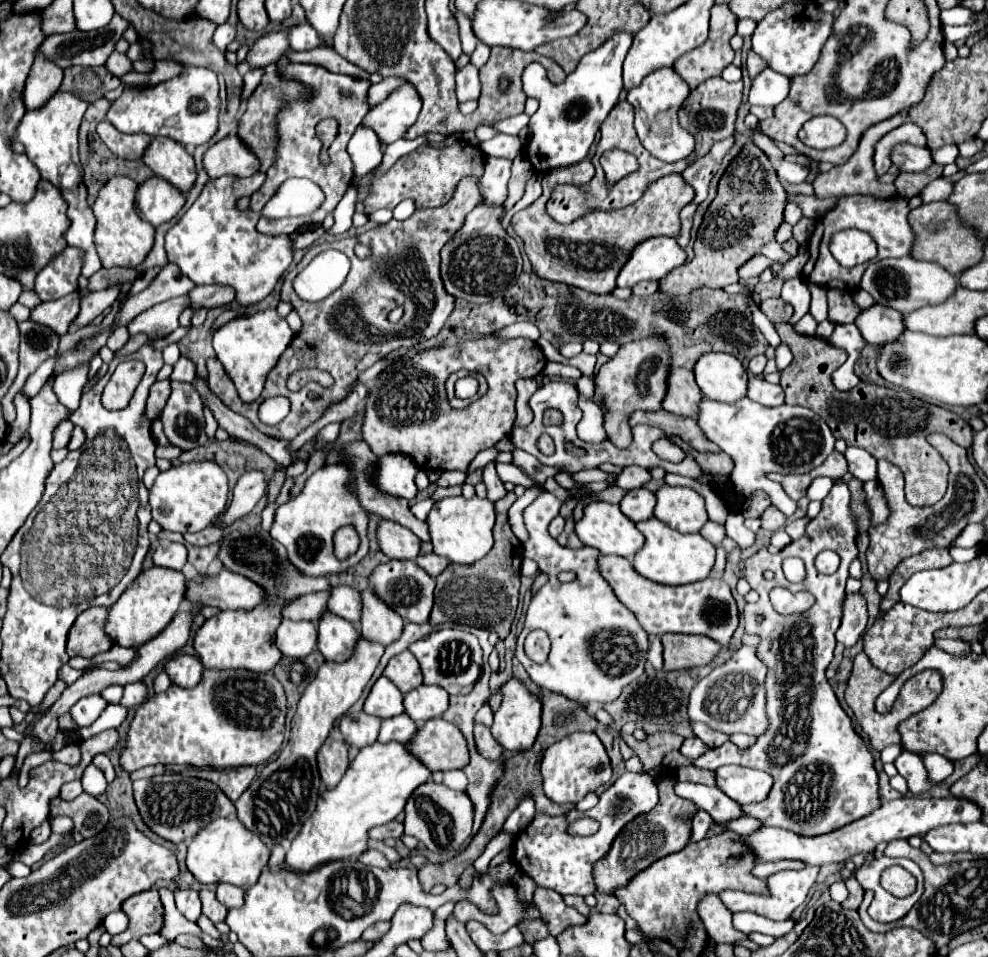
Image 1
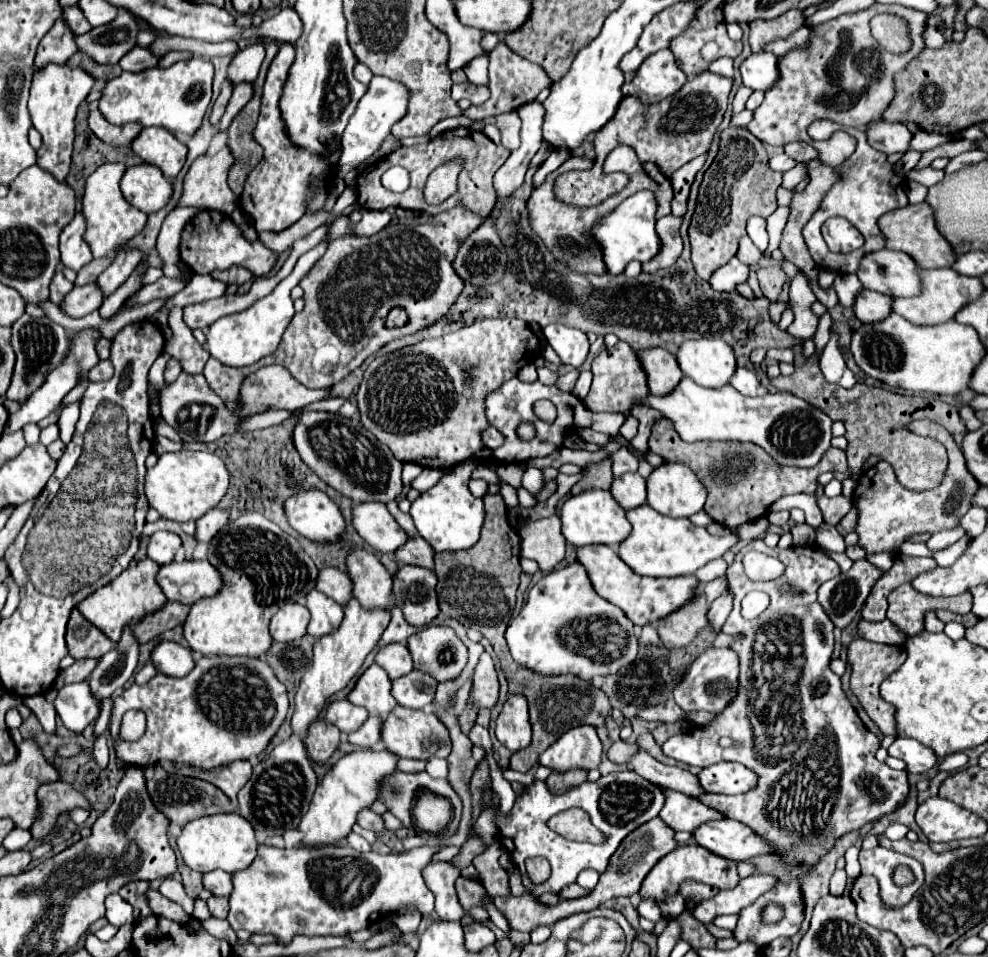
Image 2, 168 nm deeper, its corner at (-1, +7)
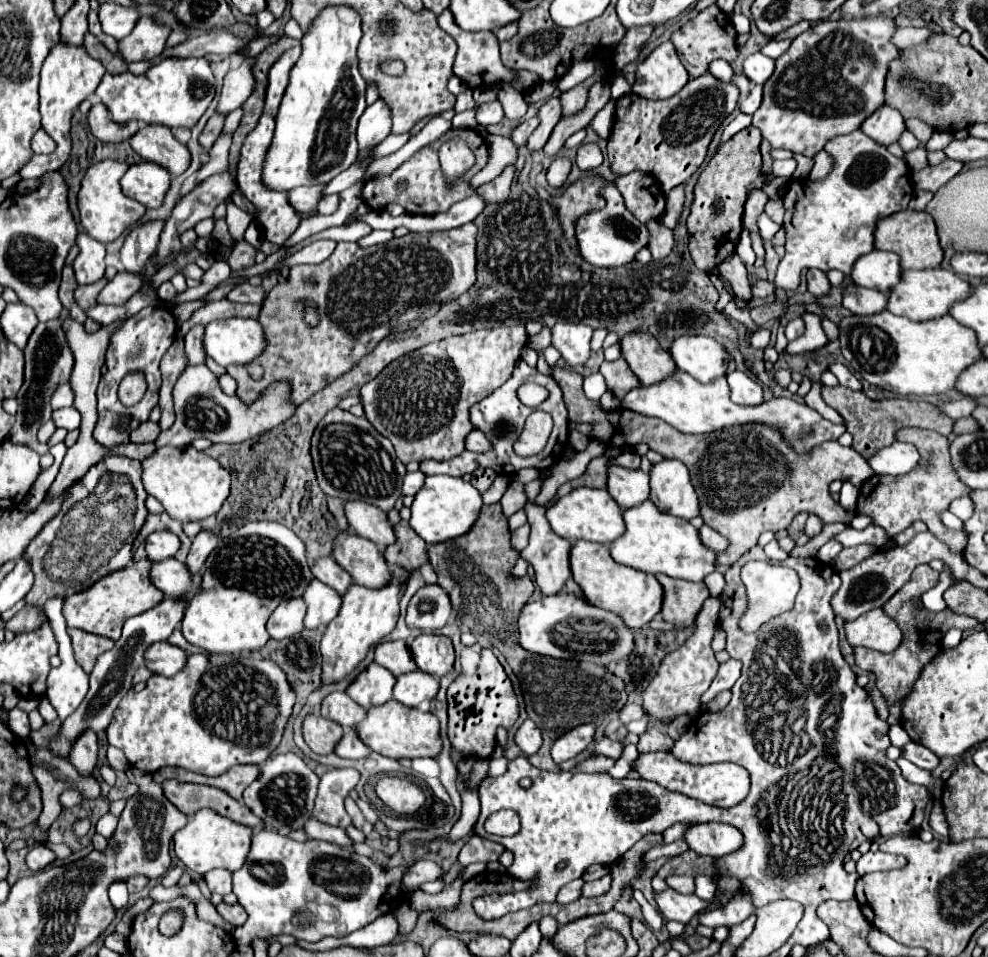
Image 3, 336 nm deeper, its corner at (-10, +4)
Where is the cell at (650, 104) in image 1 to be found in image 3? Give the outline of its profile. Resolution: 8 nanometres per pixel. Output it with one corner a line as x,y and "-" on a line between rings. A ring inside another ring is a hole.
670,41
656,47
636,71
632,91
646,99
668,99
688,83
688,71

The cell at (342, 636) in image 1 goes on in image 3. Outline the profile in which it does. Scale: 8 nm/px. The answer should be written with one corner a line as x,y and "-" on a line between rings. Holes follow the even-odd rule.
314,579
314,583
310,583
310,587
306,589
304,601
308,605
308,613
304,619
306,629
318,629
320,625
328,625
330,621
334,621
342,605
340,595
332,587
318,583
318,579

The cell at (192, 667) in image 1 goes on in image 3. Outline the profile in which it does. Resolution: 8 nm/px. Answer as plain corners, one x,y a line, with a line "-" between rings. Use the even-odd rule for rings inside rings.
168,641
154,643
146,651
146,667
152,673
164,675
164,677
174,677
178,671
186,667
186,661
188,661
186,651
182,651
176,645
170,645

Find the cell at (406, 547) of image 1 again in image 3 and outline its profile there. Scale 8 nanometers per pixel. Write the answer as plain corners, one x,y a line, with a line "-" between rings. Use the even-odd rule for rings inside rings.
362,501
346,503
346,519
356,535
374,541
382,549
396,543
394,525
388,521
386,511
370,503
362,503

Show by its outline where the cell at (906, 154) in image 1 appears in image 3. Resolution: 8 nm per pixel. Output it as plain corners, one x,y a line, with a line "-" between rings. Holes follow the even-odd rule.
884,105
874,115
870,115
866,123
862,123
862,131
876,143
888,147
892,143
898,143
898,139
906,131
906,123
896,109

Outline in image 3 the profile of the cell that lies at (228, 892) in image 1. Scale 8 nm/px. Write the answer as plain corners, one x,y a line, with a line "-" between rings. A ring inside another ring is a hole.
214,869
214,871
208,871
204,875
204,879
206,879
206,885
212,893
218,893
218,895
232,893
232,873
230,871

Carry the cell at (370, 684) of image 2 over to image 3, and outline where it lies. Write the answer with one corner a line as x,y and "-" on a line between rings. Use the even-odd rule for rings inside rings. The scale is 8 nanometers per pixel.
372,663
346,689
346,695
352,697
364,709
368,709
368,707
382,705
382,703
390,701
394,685
396,685
396,677
382,665

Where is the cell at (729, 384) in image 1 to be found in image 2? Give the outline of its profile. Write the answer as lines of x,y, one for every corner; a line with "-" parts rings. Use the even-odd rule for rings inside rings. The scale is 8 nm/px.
717,338
685,340
677,352
679,368
695,384
721,388
735,372
735,356
729,344

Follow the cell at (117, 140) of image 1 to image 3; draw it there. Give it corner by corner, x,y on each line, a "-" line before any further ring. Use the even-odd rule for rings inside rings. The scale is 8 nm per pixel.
102,103
92,105
92,109
88,113
88,123
90,123
92,135
98,137
100,141
106,141
106,143
126,141
126,139
130,139
140,129
138,121
130,121
126,125
114,123
110,113
108,113
108,109

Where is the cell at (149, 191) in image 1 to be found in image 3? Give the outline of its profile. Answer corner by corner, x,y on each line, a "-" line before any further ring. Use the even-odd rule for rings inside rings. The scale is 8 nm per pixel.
142,161
126,171
126,175
120,179
120,185
130,199
148,209
156,209
162,205
170,189
170,173
156,163

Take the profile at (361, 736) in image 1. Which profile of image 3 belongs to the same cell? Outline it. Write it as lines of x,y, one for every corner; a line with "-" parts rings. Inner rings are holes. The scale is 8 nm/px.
332,693
322,701
320,713
342,727
356,727
366,719
366,709
352,701
346,693

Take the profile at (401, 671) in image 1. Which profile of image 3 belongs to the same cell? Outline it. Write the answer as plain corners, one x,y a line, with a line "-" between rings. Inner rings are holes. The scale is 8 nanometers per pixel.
382,641
376,645
374,651
374,661
386,669
392,671
394,677
400,677
404,673
410,673
416,667
410,649
404,641

